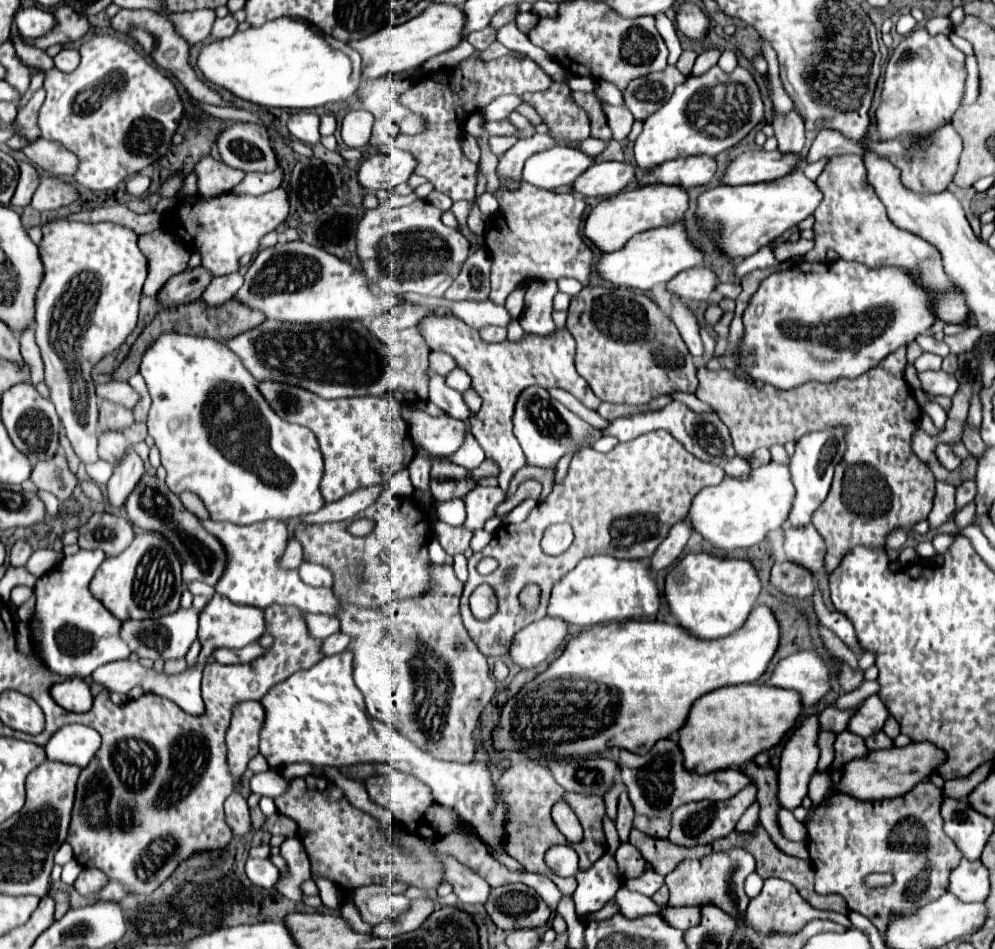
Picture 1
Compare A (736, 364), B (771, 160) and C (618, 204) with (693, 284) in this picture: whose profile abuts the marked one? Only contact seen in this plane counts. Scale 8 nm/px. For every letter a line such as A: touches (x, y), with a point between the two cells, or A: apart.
A: apart
B: apart
C: apart

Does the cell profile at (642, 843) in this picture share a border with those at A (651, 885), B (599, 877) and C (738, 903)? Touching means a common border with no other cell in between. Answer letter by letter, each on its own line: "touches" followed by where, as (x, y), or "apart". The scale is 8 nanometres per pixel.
A: touches (655, 870)
B: apart
C: touches (687, 859)

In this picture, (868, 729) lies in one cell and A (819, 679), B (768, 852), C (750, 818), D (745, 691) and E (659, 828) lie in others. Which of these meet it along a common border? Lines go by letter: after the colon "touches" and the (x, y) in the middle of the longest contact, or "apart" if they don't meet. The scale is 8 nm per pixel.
A: apart
B: apart
C: apart
D: apart
E: apart

